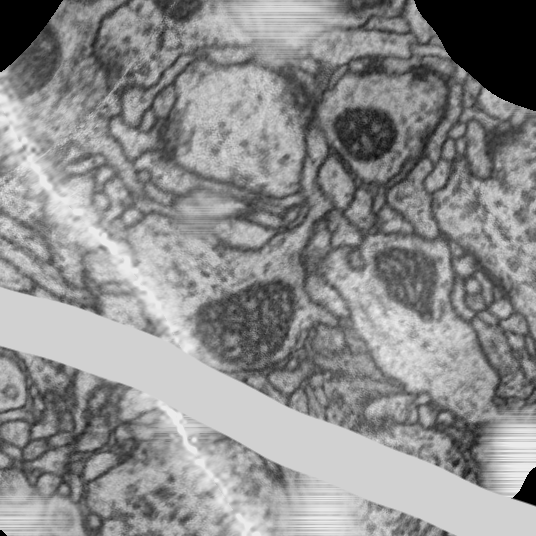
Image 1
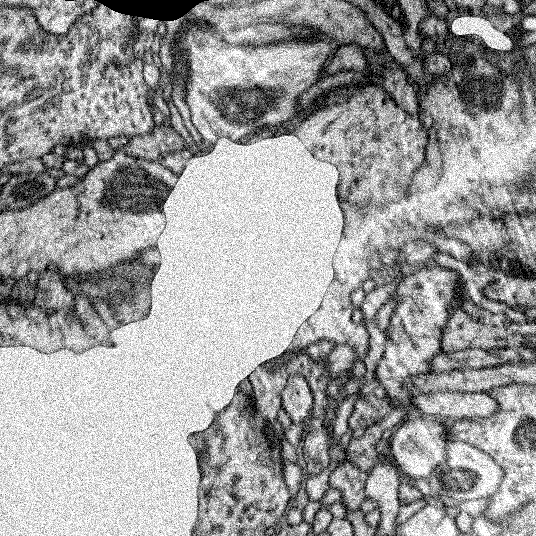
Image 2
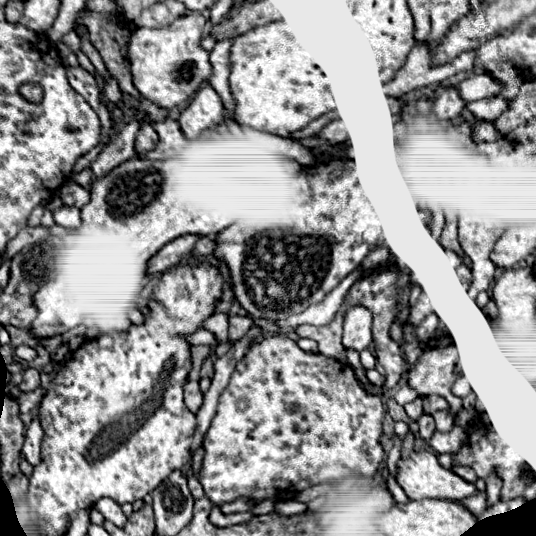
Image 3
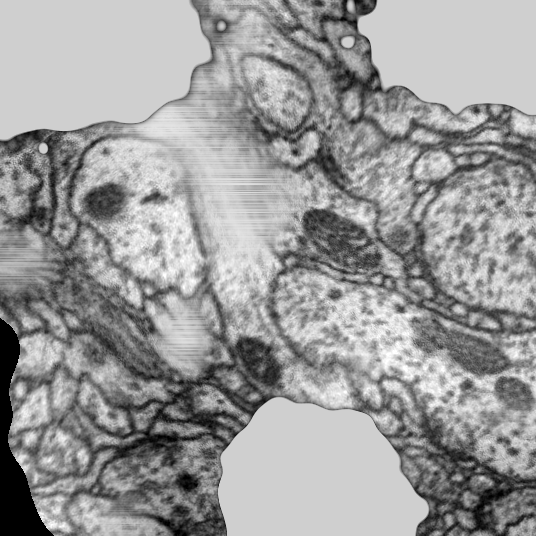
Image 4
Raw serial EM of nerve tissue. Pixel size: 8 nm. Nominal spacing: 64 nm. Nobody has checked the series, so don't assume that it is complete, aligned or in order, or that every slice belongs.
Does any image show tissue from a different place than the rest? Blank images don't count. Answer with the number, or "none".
none

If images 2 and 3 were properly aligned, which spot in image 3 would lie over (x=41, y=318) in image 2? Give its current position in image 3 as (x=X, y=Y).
(x=113, y=349)

